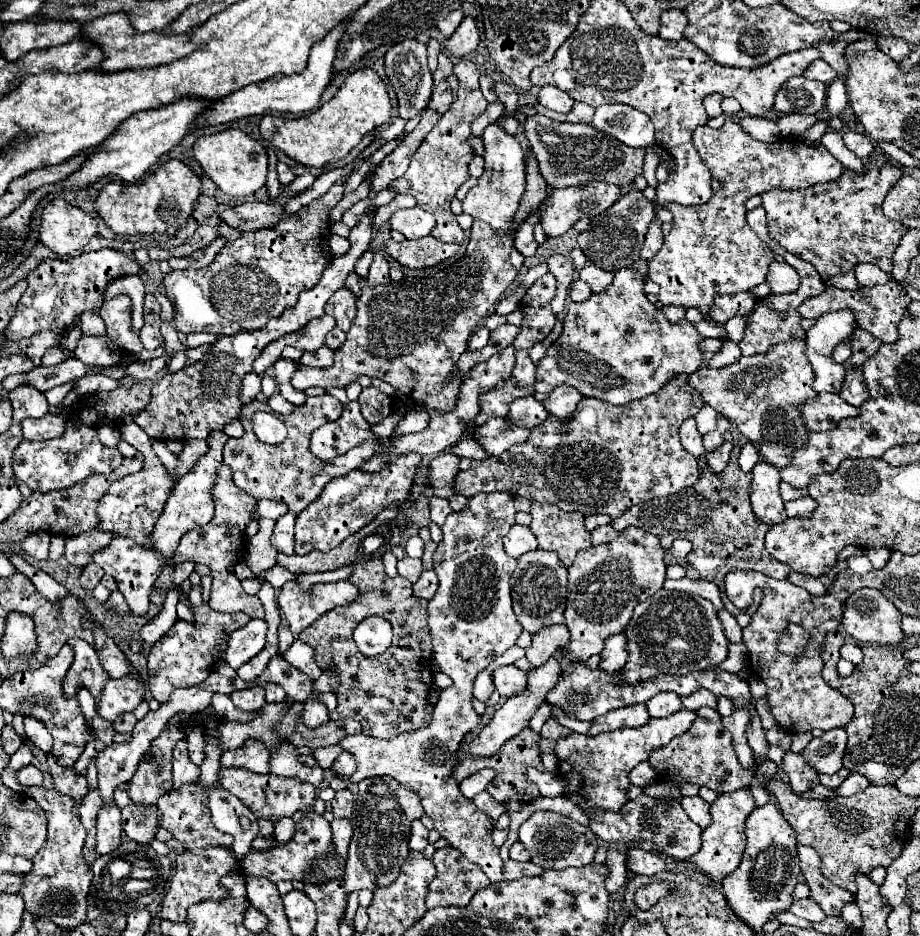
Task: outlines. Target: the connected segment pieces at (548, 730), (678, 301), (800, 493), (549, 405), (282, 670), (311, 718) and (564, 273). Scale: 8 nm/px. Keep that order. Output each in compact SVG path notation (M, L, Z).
M551 716L545 724L543 724L543 732L541 732L541 736L545 736L545 738L549 738L549 740L559 740L561 736L565 736L567 732L571 732L569 728L565 728L565 726L561 726L557 720L555 720L555 716Z
M727 116L725 124L721 128L711 126L699 126L693 132L693 144L705 162L705 166L711 172L713 180L713 196L703 206L681 206L675 202L663 204L673 214L673 230L665 236L665 242L661 250L649 260L649 274L647 278L661 286L659 302L665 306L681 306L681 308L697 308L705 322L715 322L709 316L709 310L717 296L721 294L733 294L733 292L747 292L757 284L765 282L769 264L775 260L775 252L759 238L745 222L745 202L761 192L767 192L771 188L807 188L821 182L837 180L843 174L843 164L833 158L833 154L825 146L809 146L803 140L777 140L777 142L759 142L753 136L749 136L741 124L739 116Z
M781 484L781 498L785 500L785 502L789 502L789 500L797 500L797 498L803 498L803 496L807 496L807 490L797 490L797 488L791 488L789 484Z
M559 386L549 394L549 398L543 404L549 410L549 414L553 414L557 418L567 418L575 412L575 406L579 404L581 398L583 396L579 390L575 390L571 386Z
M275 656L267 664L267 670L263 672L263 676L259 676L259 680L253 686L257 686L257 684L263 686L265 682L275 682L275 684L283 686L287 696L295 702L303 702L307 698L307 692L311 692L311 688L313 688L313 682L307 678L307 674L293 668L283 656Z
M313 690L313 692L309 694L309 698L303 702L303 706L305 706L305 710L303 710L303 722L305 722L309 728L315 728L315 726L319 726L319 724L323 724L323 722L329 720L327 706L317 700L319 694L321 694L319 690Z
M559 254L549 258L547 264L549 264L549 270L553 272L553 276L557 278L557 294L555 294L555 300L551 300L551 308L555 314L559 314L565 306L569 288L577 278L577 270L573 264L563 264L563 256L559 256Z

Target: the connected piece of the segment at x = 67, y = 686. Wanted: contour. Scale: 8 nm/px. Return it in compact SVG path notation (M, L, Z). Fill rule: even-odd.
M69 638L67 644L75 650L75 658L63 682L64 694L70 697L77 693L78 686L85 686L97 700L109 676L103 672L99 658L95 656L95 648L81 638Z

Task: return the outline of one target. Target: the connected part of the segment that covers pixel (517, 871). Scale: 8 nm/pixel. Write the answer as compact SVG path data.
M509 860L509 862L505 862L503 872L505 872L505 880L519 880L519 878L523 878L523 876L539 876L541 872L545 872L545 868L539 868L539 866L533 864L531 860L529 860L529 862Z

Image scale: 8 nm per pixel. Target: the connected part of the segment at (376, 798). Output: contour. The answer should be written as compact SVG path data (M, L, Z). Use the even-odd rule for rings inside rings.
M391 776L361 780L355 802L357 814L353 818L353 838L349 844L343 886L347 886L347 892L363 888L375 892L379 886L387 886L399 876L399 870L409 854L411 822L421 818L425 812L419 796L413 790L403 788L403 784Z

